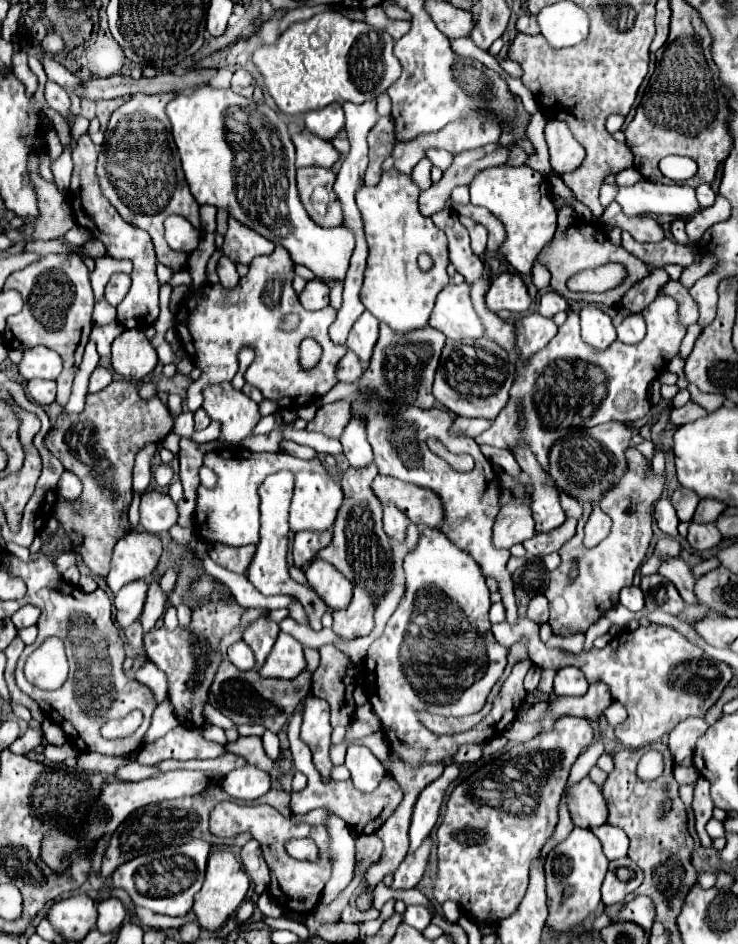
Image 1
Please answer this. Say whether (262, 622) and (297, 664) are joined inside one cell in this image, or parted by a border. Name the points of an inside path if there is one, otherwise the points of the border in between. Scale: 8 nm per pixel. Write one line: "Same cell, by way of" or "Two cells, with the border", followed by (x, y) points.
Two cells, with the border (259, 671), (266, 663), (281, 631)

